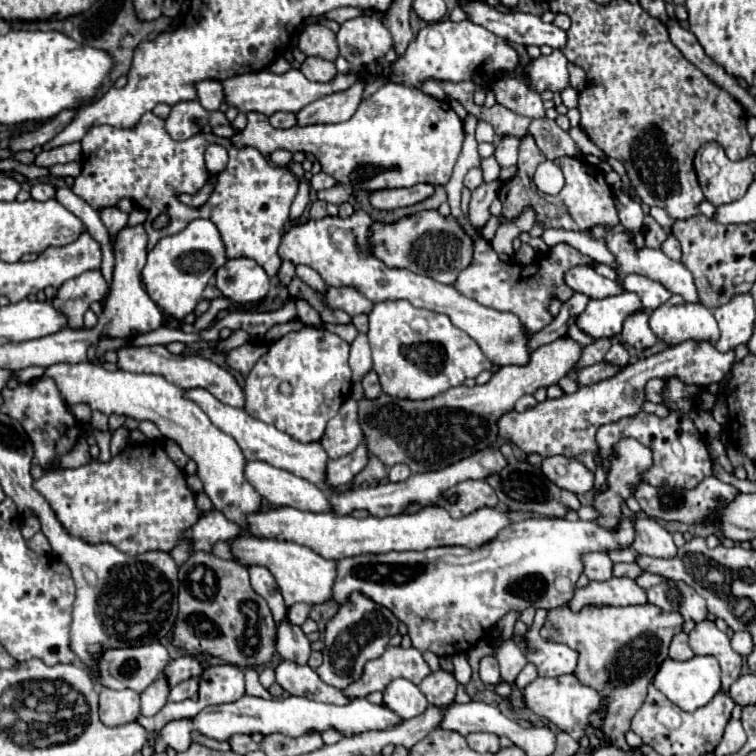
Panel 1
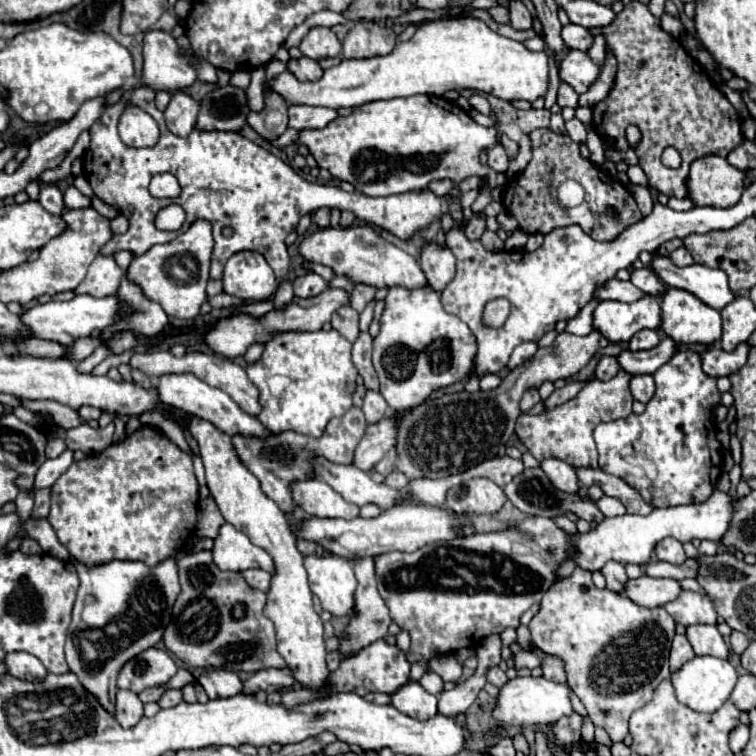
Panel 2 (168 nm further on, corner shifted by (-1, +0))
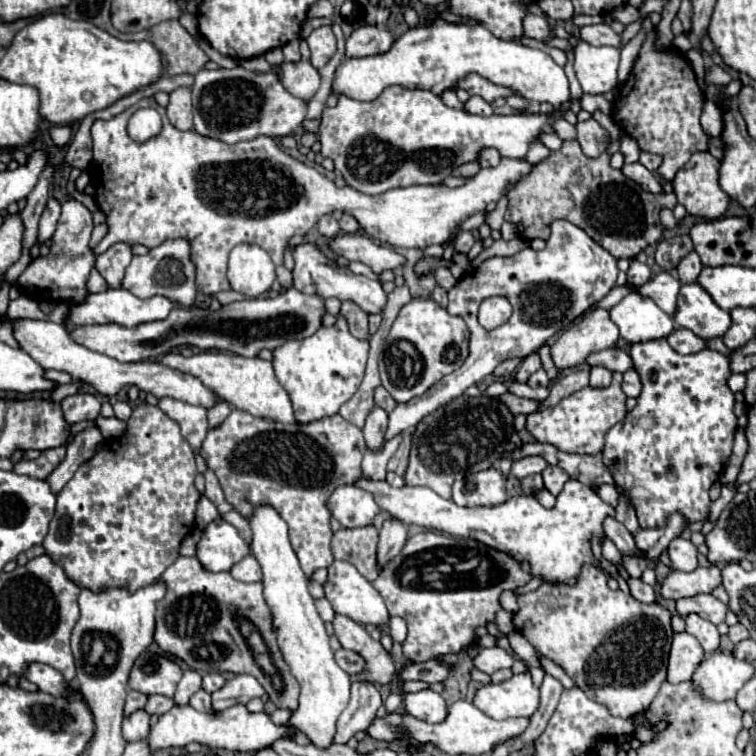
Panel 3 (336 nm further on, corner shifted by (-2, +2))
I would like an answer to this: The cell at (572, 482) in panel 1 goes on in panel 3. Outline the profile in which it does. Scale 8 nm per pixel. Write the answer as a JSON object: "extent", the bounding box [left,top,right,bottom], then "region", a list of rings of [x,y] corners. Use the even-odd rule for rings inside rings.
{"extent":[542,466,570,496],"region":[[[548,466],[544,472],[542,472],[542,478],[544,478],[544,486],[546,490],[550,490],[554,496],[560,494],[564,482],[570,478],[562,468],[558,466]]]}

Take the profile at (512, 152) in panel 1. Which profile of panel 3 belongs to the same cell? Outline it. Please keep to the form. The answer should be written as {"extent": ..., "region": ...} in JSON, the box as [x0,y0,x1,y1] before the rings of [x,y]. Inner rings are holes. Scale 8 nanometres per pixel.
{"extent":[476,148,500,168],"region":[[[484,148],[484,150],[480,150],[476,162],[480,164],[480,168],[498,166],[498,162],[500,162],[500,154],[498,154],[498,150],[494,150],[494,148]]]}

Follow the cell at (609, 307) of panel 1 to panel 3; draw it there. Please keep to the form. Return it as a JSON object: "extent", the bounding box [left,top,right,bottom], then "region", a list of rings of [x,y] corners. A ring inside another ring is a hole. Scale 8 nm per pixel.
{"extent":[610,292,674,342],"region":[[[638,292],[628,294],[610,310],[612,322],[628,342],[646,342],[666,338],[674,330],[674,320],[658,304]]]}

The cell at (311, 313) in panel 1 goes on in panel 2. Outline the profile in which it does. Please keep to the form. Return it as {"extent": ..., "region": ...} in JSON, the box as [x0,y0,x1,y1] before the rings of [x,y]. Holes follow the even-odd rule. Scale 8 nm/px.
{"extent":[293,272,327,298],"region":[[[311,272],[311,274],[305,274],[305,276],[297,278],[293,282],[293,288],[295,288],[295,296],[299,296],[299,298],[313,298],[313,296],[321,294],[327,288],[327,282],[321,276]]]}

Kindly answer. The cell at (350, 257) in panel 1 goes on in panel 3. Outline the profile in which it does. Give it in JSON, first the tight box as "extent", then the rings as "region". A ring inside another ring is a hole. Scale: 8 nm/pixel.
{"extent":[332,234,404,274],"region":[[[344,234],[344,236],[336,236],[332,242],[332,250],[344,258],[358,260],[364,262],[366,266],[370,266],[376,274],[384,272],[384,270],[394,270],[400,268],[404,264],[404,258],[400,254],[396,254],[390,248],[382,248],[376,246],[368,236],[364,234]]]}

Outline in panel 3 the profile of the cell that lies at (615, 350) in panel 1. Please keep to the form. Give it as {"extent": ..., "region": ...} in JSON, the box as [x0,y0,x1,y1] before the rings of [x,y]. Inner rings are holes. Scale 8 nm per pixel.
{"extent":[590,366,612,388],"region":[[[600,366],[592,368],[592,372],[590,372],[590,386],[592,388],[606,388],[606,386],[610,386],[610,380],[612,380],[610,370],[600,368]]]}

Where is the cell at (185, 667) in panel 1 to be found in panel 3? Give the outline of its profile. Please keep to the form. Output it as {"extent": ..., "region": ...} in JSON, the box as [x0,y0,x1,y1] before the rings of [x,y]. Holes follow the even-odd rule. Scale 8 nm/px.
{"extent":[124,690,146,716],"region":[[[134,690],[128,692],[128,698],[126,698],[126,704],[124,704],[124,716],[130,716],[132,712],[144,708],[146,704],[146,694],[138,694]]]}

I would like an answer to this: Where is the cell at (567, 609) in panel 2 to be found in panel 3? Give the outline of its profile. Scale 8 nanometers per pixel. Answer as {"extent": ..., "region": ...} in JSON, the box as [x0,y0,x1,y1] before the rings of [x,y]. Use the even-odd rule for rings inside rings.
{"extent":[514,566,672,718],"region":[[[584,566],[578,586],[550,586],[542,584],[530,594],[518,596],[518,612],[514,614],[514,628],[520,632],[542,656],[558,664],[588,698],[602,702],[614,716],[628,718],[650,706],[666,680],[668,652],[672,642],[670,612],[660,604],[646,606],[622,590],[608,588],[608,576],[598,566]]]}

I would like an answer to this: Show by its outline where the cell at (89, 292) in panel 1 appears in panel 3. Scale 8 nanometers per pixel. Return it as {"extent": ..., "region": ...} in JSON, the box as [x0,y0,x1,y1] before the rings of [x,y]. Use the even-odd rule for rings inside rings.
{"extent":[96,242,132,288],"region":[[[116,242],[114,246],[110,246],[104,254],[100,254],[96,258],[96,268],[98,272],[106,278],[106,282],[110,284],[110,288],[118,288],[122,282],[122,274],[126,270],[126,266],[132,260],[132,246],[126,242]]]}

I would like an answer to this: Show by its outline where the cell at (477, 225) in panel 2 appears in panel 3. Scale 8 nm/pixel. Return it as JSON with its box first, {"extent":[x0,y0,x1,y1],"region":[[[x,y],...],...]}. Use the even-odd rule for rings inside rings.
{"extent":[454,232,474,254],"region":[[[464,232],[458,236],[456,244],[454,244],[454,254],[468,254],[468,250],[474,246],[474,234],[472,232]]]}

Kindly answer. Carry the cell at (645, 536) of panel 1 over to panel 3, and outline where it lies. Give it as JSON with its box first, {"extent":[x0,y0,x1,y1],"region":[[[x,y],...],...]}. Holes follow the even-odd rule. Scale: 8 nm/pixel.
{"extent":[668,538,698,572],"region":[[[674,538],[674,542],[670,542],[668,546],[668,554],[674,570],[692,572],[698,568],[698,550],[690,540]]]}

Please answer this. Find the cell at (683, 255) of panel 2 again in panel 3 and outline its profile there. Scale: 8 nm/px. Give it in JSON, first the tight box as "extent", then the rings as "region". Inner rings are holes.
{"extent":[678,252,702,284],"region":[[[690,252],[686,258],[682,258],[682,262],[678,264],[678,278],[682,284],[694,284],[702,272],[702,262],[698,258],[696,252]]]}

